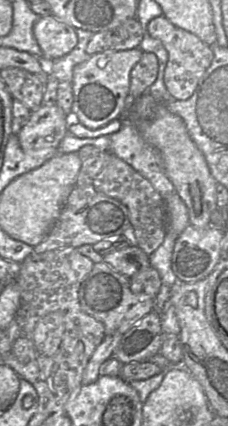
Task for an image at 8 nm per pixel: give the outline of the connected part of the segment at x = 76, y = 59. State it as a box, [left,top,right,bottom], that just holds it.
[45,29,94,82]

